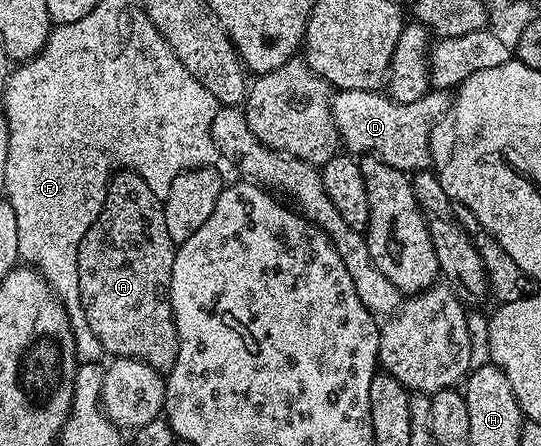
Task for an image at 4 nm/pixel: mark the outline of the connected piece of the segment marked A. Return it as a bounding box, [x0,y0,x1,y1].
[78,169,180,375]

